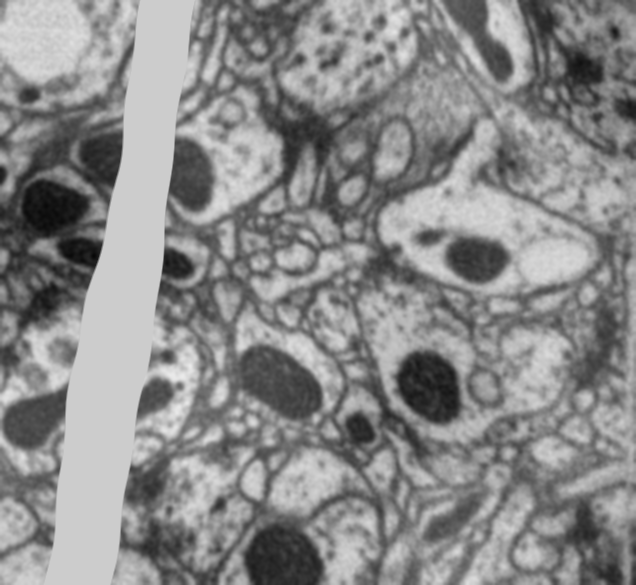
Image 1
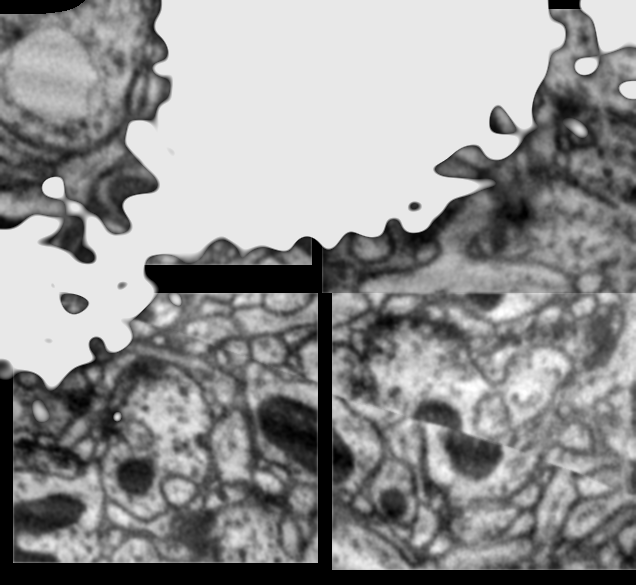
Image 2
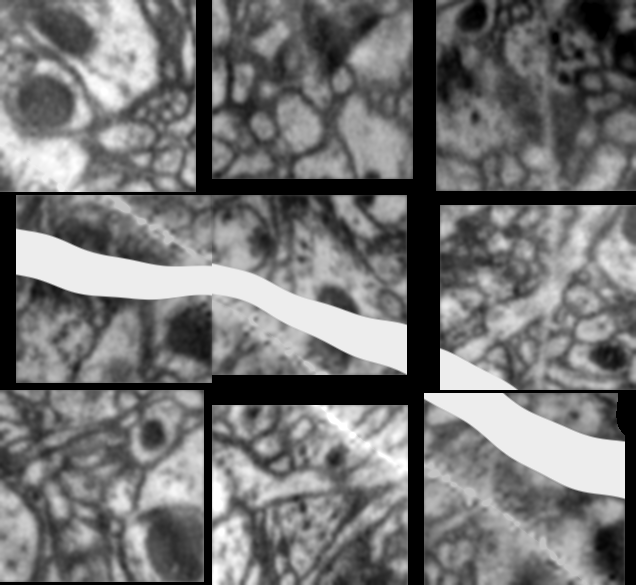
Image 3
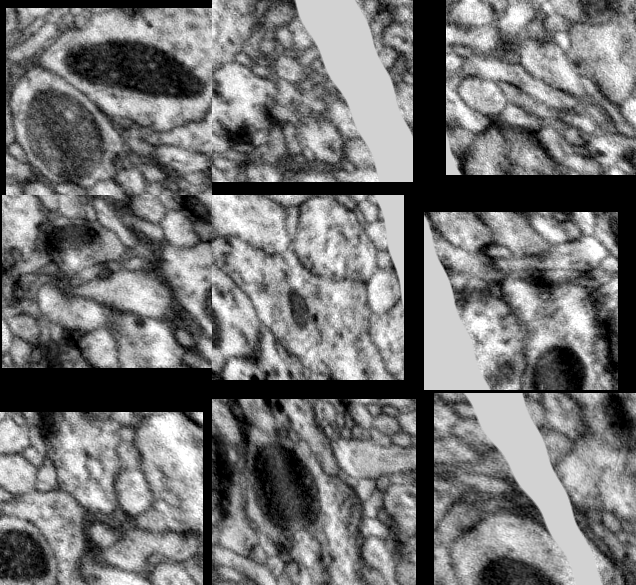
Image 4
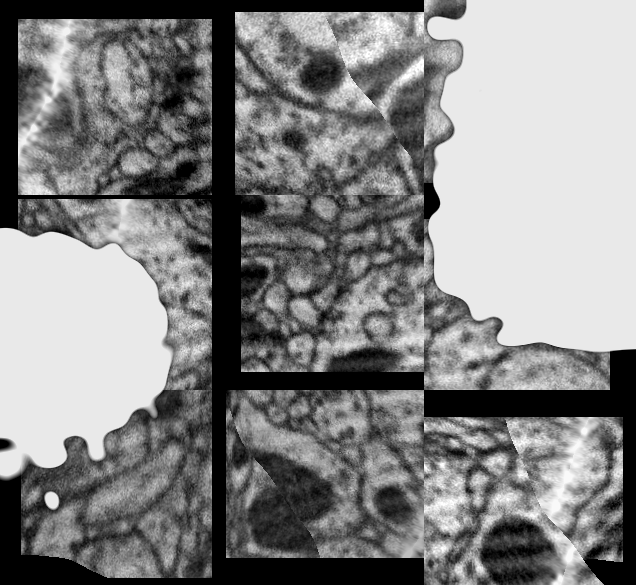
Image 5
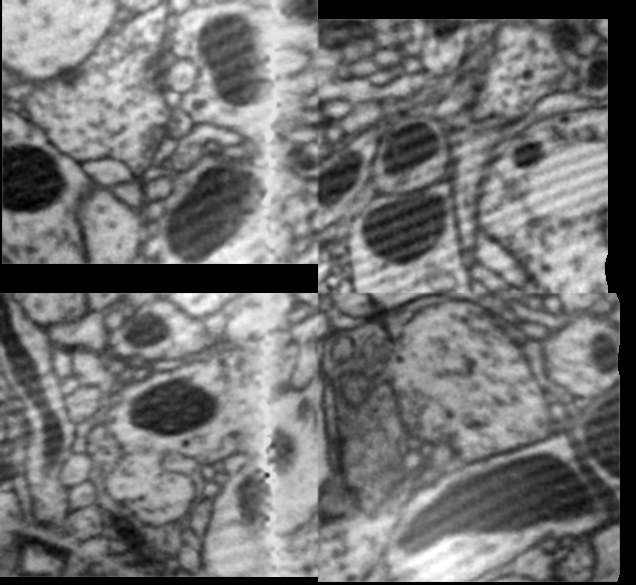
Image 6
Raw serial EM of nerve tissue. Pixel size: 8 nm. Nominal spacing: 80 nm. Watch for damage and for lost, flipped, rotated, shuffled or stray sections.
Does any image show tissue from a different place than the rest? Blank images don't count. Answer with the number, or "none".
4

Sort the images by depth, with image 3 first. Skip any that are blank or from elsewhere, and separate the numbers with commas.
3, 2, 1, 6, 5

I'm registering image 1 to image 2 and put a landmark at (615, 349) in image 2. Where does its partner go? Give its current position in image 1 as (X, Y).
(618, 343)

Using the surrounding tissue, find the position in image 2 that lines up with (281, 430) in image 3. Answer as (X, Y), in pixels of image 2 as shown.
(420, 523)

